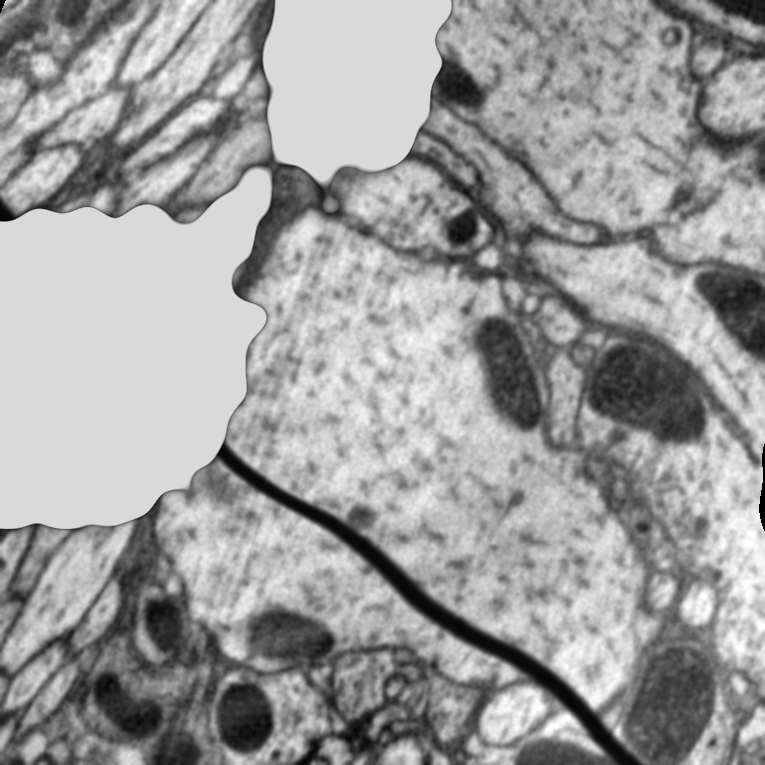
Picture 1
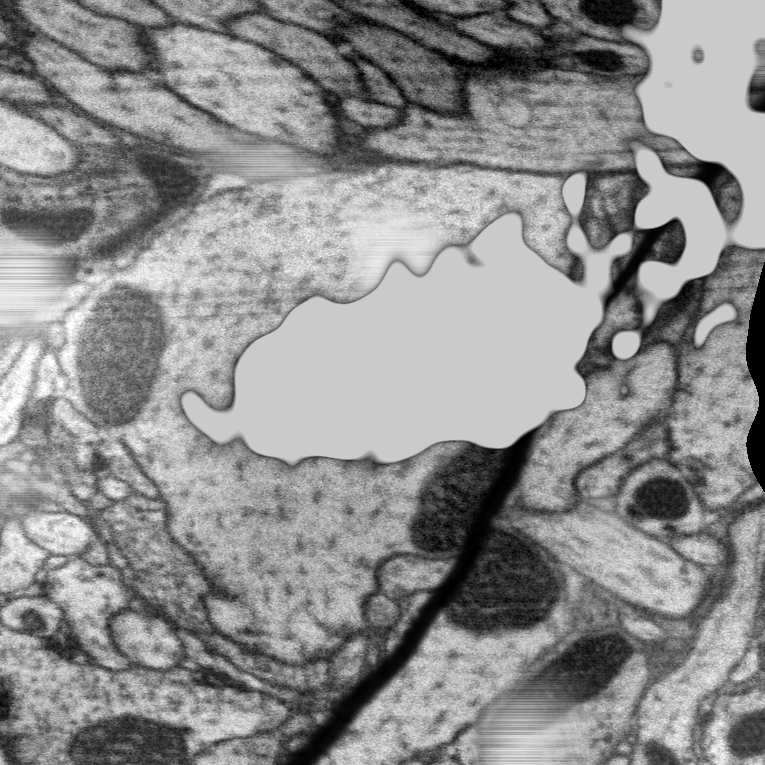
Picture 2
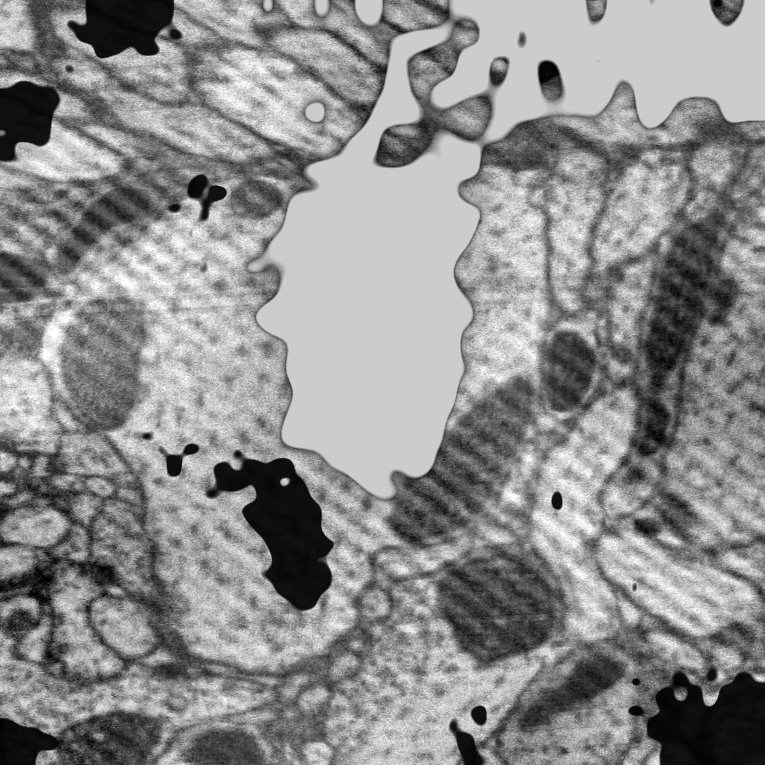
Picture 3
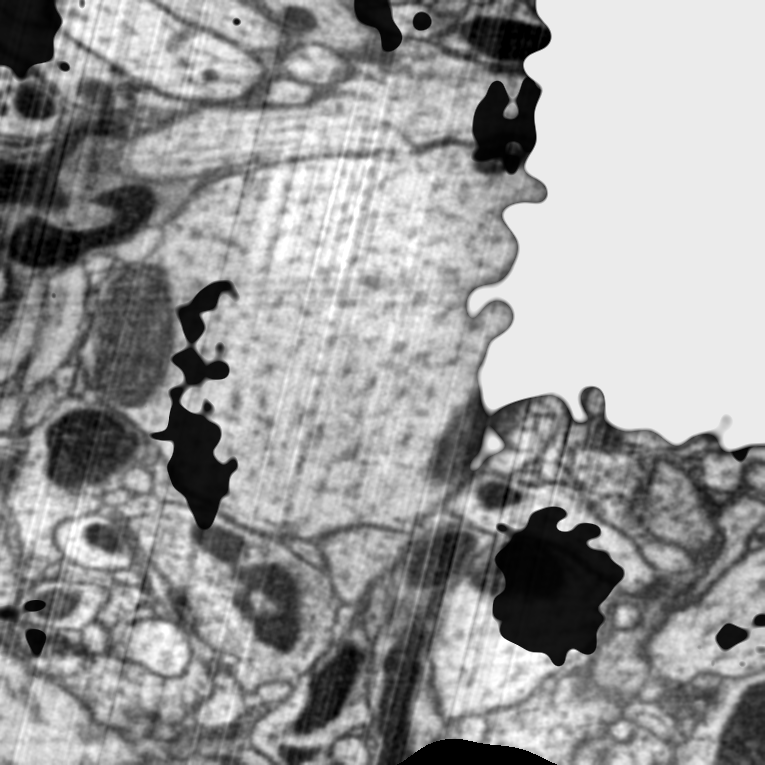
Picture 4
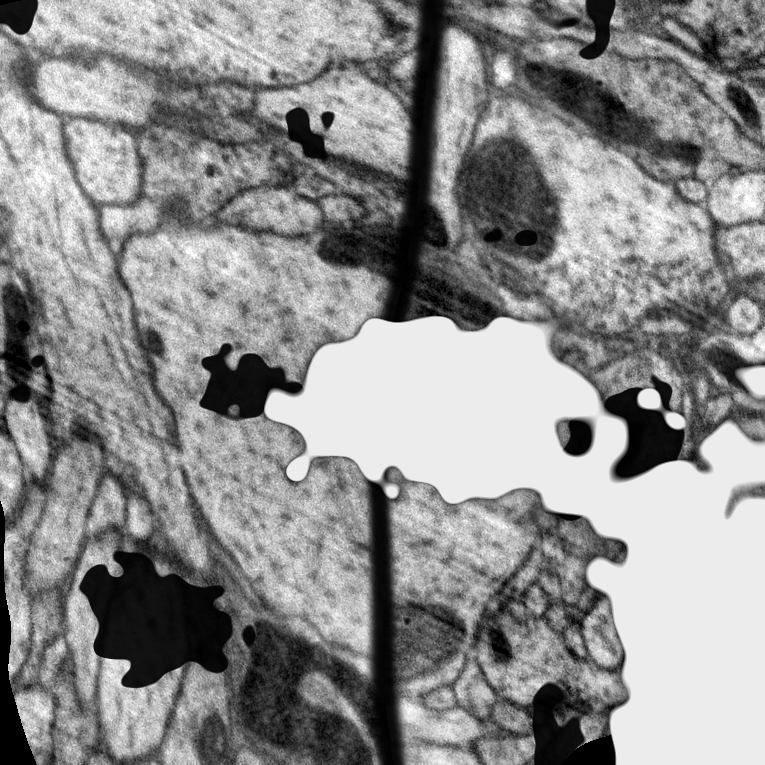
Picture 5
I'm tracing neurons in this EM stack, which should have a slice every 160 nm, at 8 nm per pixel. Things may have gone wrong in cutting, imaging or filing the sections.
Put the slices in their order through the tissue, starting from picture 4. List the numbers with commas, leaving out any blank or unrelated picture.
4, 5, 2, 3, 1

